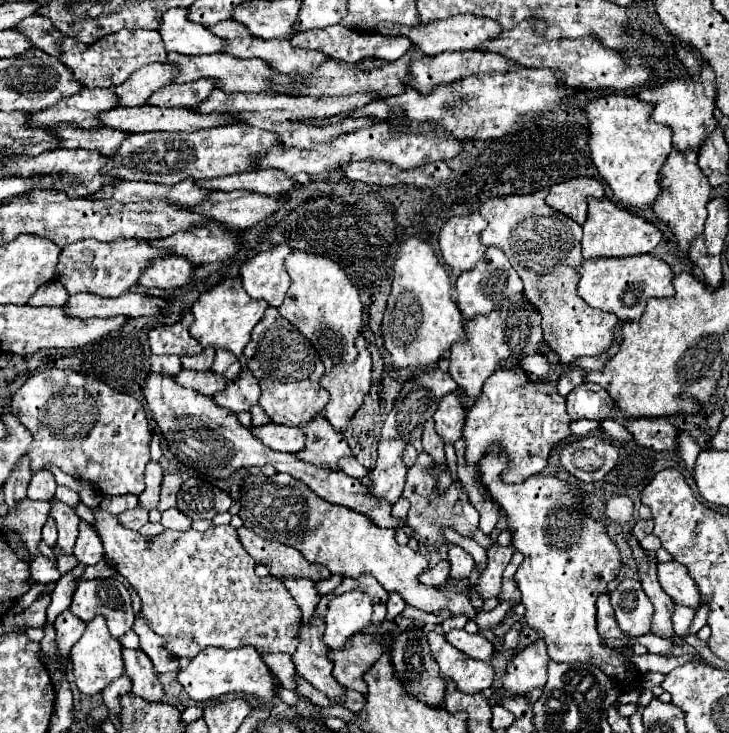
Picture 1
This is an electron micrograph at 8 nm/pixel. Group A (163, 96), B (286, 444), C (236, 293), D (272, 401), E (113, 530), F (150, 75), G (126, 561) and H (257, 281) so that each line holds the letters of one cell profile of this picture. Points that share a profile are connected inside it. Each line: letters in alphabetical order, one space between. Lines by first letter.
A
B
C
D
E G
F
H

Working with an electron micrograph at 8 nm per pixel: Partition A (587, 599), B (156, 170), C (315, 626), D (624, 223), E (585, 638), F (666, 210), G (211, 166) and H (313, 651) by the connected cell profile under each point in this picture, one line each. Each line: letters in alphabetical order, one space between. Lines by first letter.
A E
B G
C H
D
F

